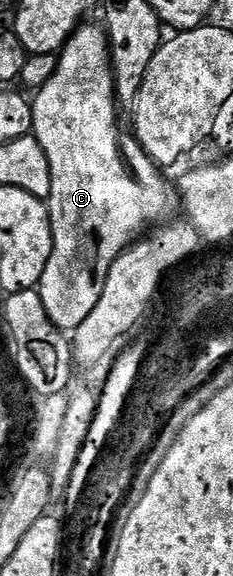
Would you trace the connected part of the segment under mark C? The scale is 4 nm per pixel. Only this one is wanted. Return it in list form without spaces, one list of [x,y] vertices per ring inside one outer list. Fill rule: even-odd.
[[[79,26],[74,35],[62,48],[58,55],[58,68],[52,73],[52,77],[33,96],[32,106],[34,108],[34,130],[32,132],[34,140],[44,151],[51,169],[51,193],[48,198],[50,208],[50,224],[52,225],[52,257],[48,257],[48,265],[42,274],[40,284],[40,294],[44,301],[44,309],[48,317],[54,322],[58,330],[63,333],[73,333],[86,317],[88,313],[95,309],[96,303],[100,301],[101,291],[104,289],[105,279],[108,277],[109,267],[123,251],[130,247],[139,237],[145,236],[155,225],[161,224],[162,218],[166,215],[166,210],[170,207],[170,187],[166,184],[163,172],[159,164],[152,158],[150,152],[142,148],[133,134],[124,132],[118,128],[118,114],[120,108],[114,98],[114,72],[110,66],[110,56],[108,54],[108,40],[106,32],[101,26],[86,27]]]

